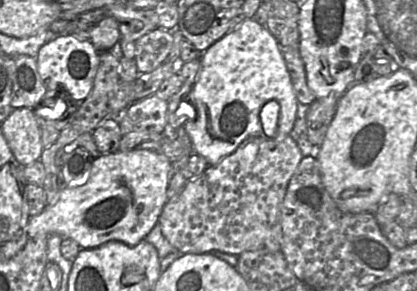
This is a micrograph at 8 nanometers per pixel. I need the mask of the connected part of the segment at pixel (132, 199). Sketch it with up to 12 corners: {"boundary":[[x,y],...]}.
{"boundary":[[155,150],[100,155],[27,235],[135,246],[168,201]]}

